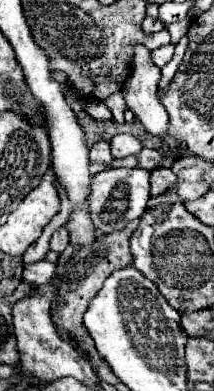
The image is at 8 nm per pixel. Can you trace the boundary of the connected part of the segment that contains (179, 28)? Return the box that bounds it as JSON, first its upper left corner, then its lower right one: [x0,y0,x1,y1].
[164,16,192,43]

